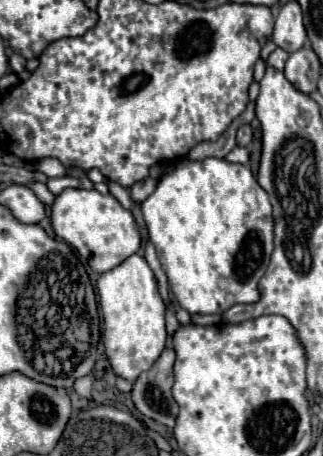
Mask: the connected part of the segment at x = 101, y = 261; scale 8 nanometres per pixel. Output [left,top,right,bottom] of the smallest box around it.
[50,189,142,273]

